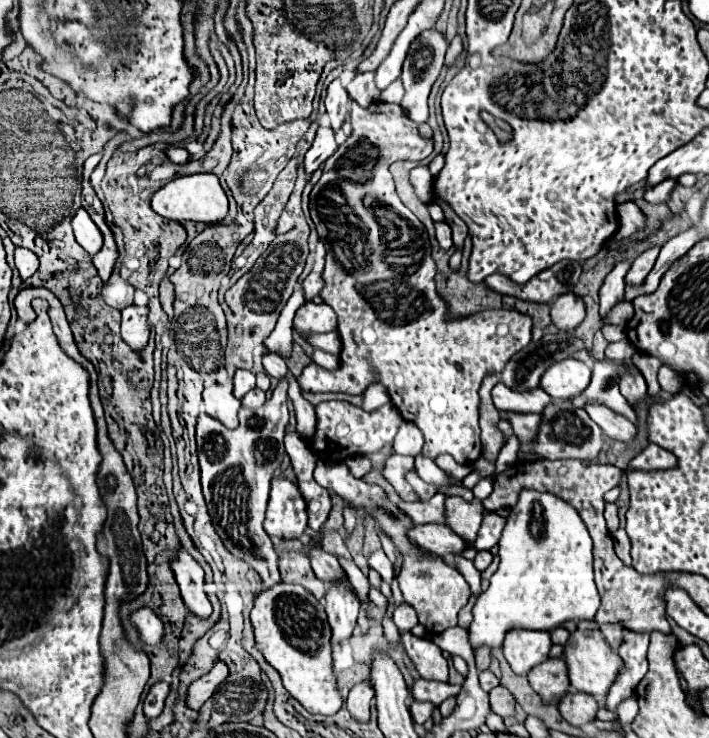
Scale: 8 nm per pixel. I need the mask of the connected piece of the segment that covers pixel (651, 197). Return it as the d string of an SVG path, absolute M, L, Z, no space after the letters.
M666 179L666 181L662 181L660 185L650 187L650 189L644 193L644 199L646 199L648 203L664 203L664 201L668 199L670 191L674 189L674 185L676 185L674 179L670 179L670 181Z

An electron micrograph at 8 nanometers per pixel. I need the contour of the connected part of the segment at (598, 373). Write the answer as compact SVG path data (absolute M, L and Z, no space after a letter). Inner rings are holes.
M596 361L594 371L592 371L592 383L588 389L574 399L576 407L584 407L588 401L602 401L610 409L618 411L620 415L628 417L630 421L636 423L634 410L618 389L618 371L626 367L624 363L618 361Z

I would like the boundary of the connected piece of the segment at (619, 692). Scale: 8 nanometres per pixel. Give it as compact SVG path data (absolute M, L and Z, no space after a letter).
M625 630L622 643L618 647L618 655L624 661L616 681L612 683L606 699L606 709L616 709L618 703L632 697L636 685L648 671L647 650L650 642L649 633L636 633Z

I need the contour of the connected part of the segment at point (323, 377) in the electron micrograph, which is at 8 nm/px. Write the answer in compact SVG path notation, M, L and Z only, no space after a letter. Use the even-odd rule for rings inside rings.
M352 103L352 135L324 163L322 177L314 185L310 195L310 217L316 225L318 237L326 245L326 267L322 273L324 287L320 291L320 297L338 315L338 333L342 337L342 363L336 371L312 369L312 365L308 365L298 377L298 383L304 391L314 393L334 391L362 395L366 387L374 383L374 375L370 375L370 371L378 371L378 383L388 389L392 405L400 411L404 421L414 423L422 431L426 441L422 453L426 457L436 459L442 453L450 453L456 463L474 463L482 455L478 423L480 383L488 373L500 373L510 357L530 343L532 319L508 309L484 309L462 319L448 317L448 305L436 291L436 263L430 255L428 237L422 235L424 225L398 199L392 175L388 171L390 163L398 159L410 159L412 155L418 155L418 161L426 159L434 151L434 139L424 139L418 131L418 123L410 121L400 105L374 105L376 107L372 109L362 109L358 107L358 103ZM376 209L390 209L392 215L402 219L404 227L412 227L414 233L406 231L408 237L386 239L386 227Z

